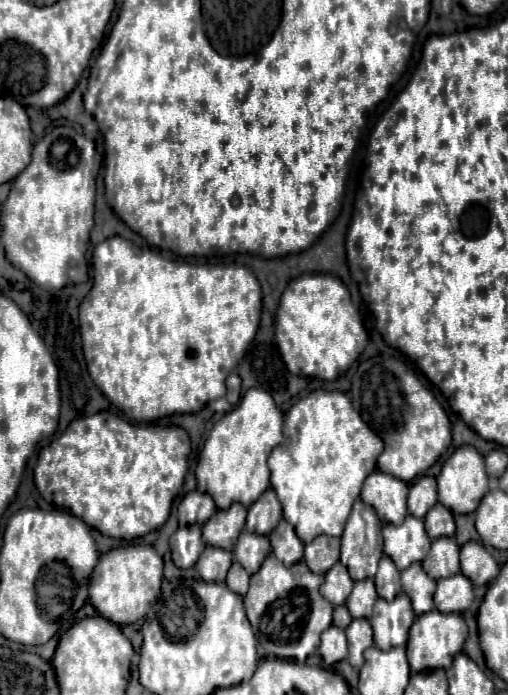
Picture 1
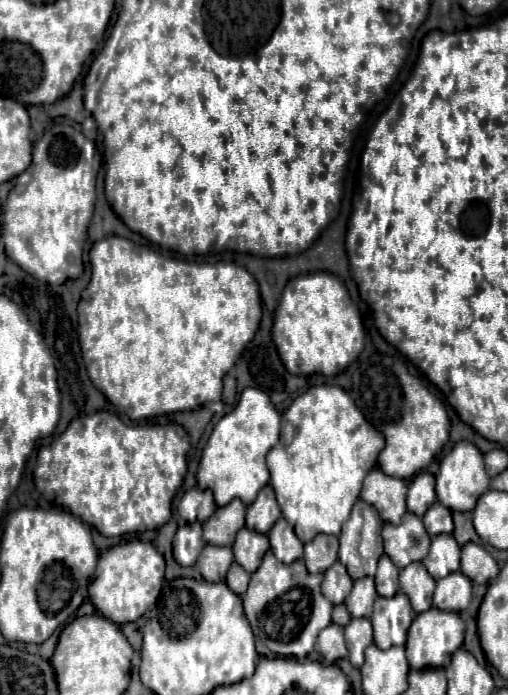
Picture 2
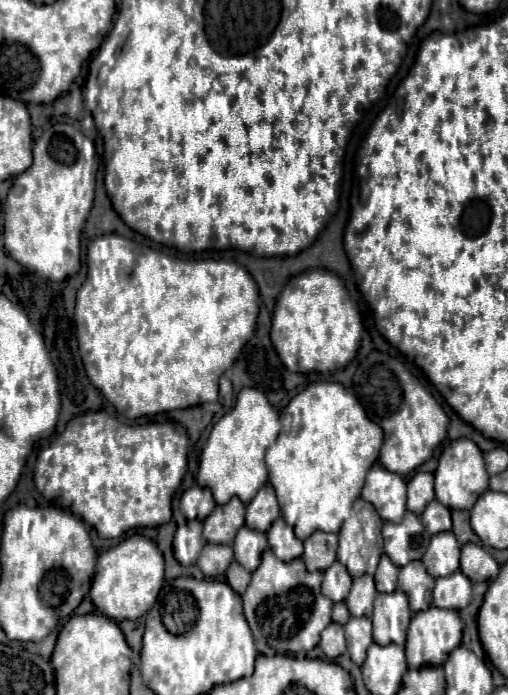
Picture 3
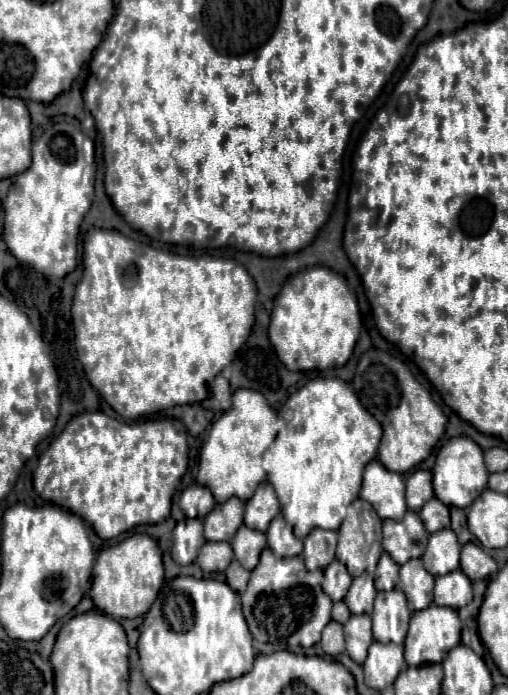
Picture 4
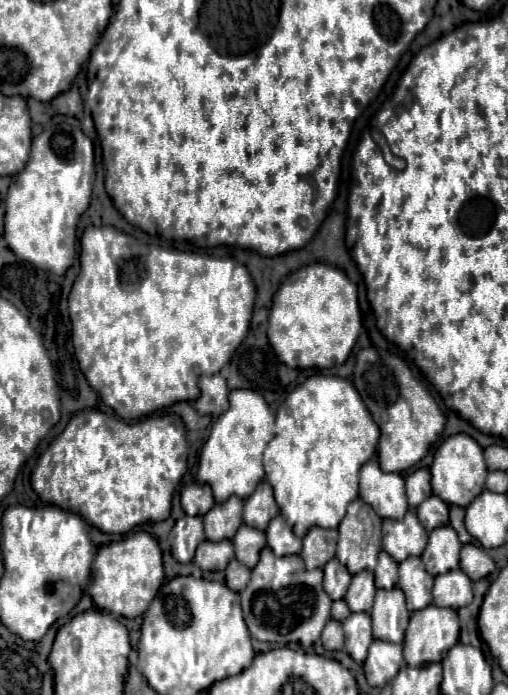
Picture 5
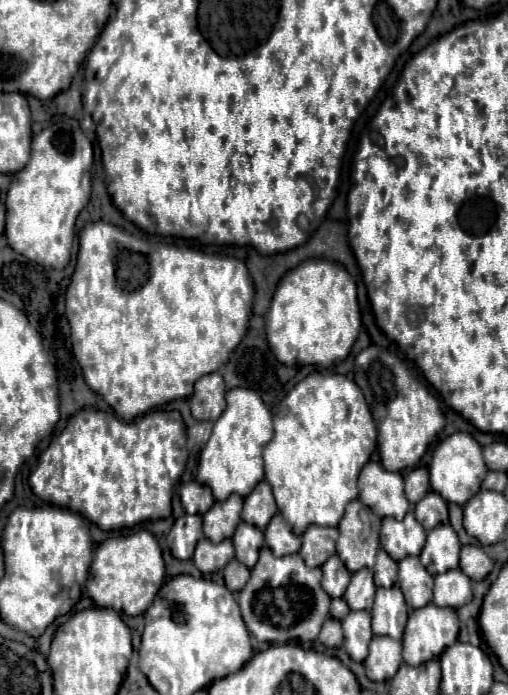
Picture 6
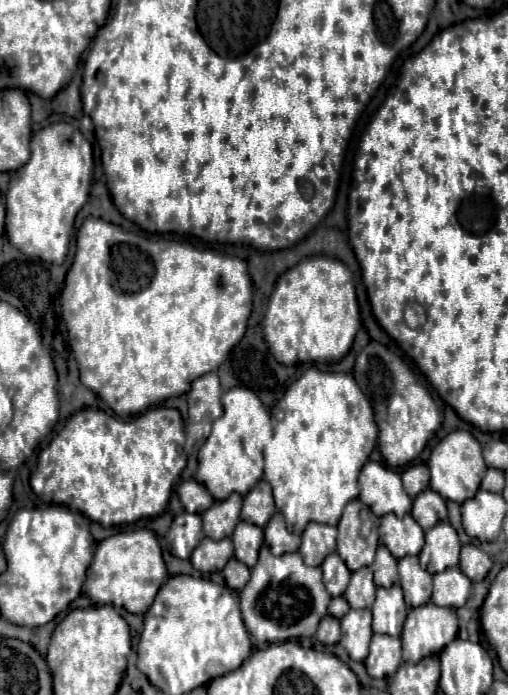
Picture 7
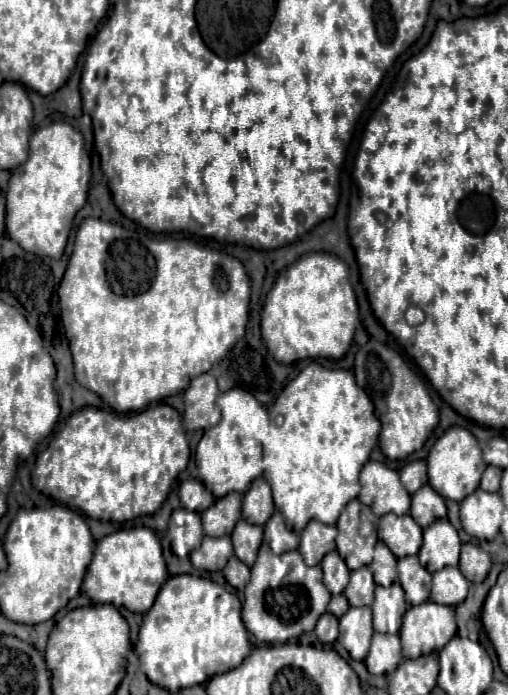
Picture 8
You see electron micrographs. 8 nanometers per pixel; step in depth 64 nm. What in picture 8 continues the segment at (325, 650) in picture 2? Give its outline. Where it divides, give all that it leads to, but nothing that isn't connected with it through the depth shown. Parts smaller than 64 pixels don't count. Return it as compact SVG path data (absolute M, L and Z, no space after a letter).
M326 612L324 616L320 616L314 634L318 636L320 642L324 642L324 644L332 644L332 642L338 638L338 618Z

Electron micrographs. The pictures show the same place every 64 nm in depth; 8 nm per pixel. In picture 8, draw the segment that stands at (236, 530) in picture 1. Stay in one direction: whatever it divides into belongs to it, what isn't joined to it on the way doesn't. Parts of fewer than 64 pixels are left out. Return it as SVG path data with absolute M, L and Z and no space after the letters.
M230 492L224 498L218 498L212 508L202 512L202 526L206 536L228 536L240 520L240 504L242 494Z

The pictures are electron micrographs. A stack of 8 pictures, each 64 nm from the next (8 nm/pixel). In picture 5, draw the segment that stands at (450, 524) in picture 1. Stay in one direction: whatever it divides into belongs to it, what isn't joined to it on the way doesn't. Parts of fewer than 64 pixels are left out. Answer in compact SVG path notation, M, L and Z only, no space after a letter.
M430 496L416 508L418 520L424 524L424 528L430 532L432 528L448 524L448 504L444 504L438 496Z

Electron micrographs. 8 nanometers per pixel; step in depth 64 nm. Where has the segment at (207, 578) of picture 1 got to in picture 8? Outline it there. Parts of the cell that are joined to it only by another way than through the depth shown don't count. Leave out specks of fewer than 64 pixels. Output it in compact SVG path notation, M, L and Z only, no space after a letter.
M206 536L202 540L200 548L196 548L190 554L190 562L198 570L214 572L214 570L222 570L230 556L232 556L232 540L230 540L230 536L222 536L222 538Z

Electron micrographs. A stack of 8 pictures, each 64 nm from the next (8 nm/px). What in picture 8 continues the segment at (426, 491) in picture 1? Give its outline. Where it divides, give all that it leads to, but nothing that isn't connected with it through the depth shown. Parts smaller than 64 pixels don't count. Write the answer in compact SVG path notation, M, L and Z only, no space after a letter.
M424 460L418 462L410 462L400 470L400 480L404 484L404 488L412 494L418 488L422 488L428 482L428 474L426 474L426 464Z

